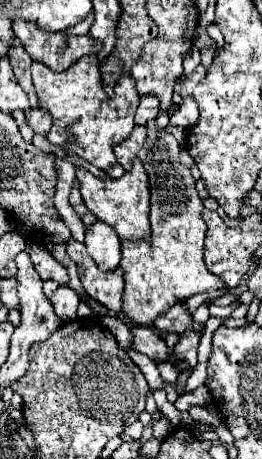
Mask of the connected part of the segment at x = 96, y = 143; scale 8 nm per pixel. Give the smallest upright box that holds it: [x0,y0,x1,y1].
[31,55,139,169]

